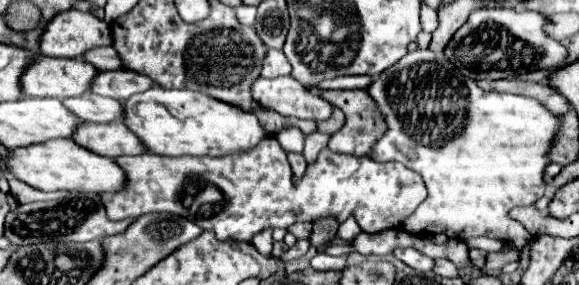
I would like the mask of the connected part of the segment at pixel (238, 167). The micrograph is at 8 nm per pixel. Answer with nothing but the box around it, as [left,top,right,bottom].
[102,135,426,241]

